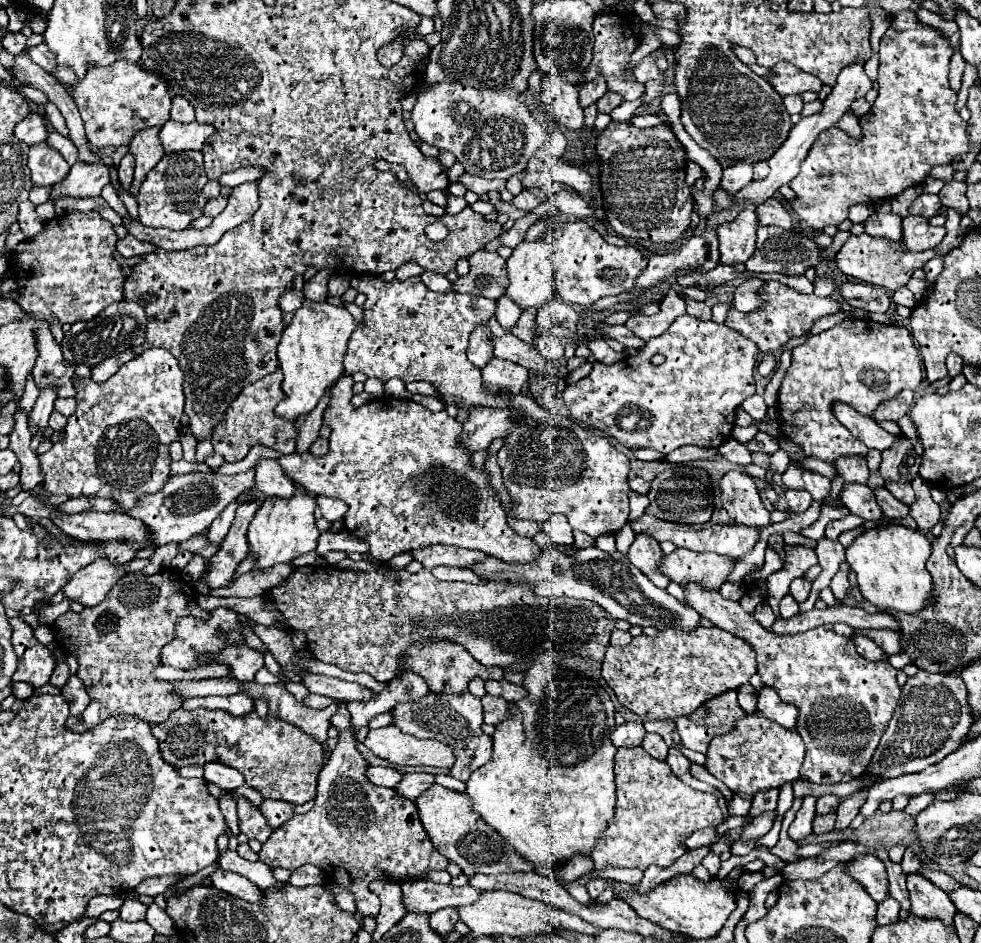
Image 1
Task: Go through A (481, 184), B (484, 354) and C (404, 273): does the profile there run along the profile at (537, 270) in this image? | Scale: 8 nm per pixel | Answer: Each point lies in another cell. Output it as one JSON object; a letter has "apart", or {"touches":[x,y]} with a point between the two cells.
{"A":"apart","B":"apart","C":"apart"}

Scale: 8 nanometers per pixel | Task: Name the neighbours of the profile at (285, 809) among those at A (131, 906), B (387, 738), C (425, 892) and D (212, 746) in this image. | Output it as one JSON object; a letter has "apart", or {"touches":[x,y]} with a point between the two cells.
{"A":"apart","B":"apart","C":"apart","D":{"touches":[281,800]}}

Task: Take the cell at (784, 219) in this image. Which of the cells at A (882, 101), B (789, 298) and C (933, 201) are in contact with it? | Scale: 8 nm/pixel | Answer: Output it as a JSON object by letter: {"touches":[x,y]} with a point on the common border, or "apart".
{"A":{"touches":[789,210]},"B":"apart","C":"apart"}

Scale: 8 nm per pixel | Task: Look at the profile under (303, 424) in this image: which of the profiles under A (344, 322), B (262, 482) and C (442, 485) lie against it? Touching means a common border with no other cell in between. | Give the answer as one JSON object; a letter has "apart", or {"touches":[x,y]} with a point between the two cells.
{"A":{"touches":[311,410]},"B":"apart","C":{"touches":[324,409]}}

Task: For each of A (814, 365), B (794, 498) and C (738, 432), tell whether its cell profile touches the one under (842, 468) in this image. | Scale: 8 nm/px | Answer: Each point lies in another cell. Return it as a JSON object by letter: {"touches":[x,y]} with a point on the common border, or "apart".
{"A":{"touches":[849,456]},"B":"apart","C":"apart"}

